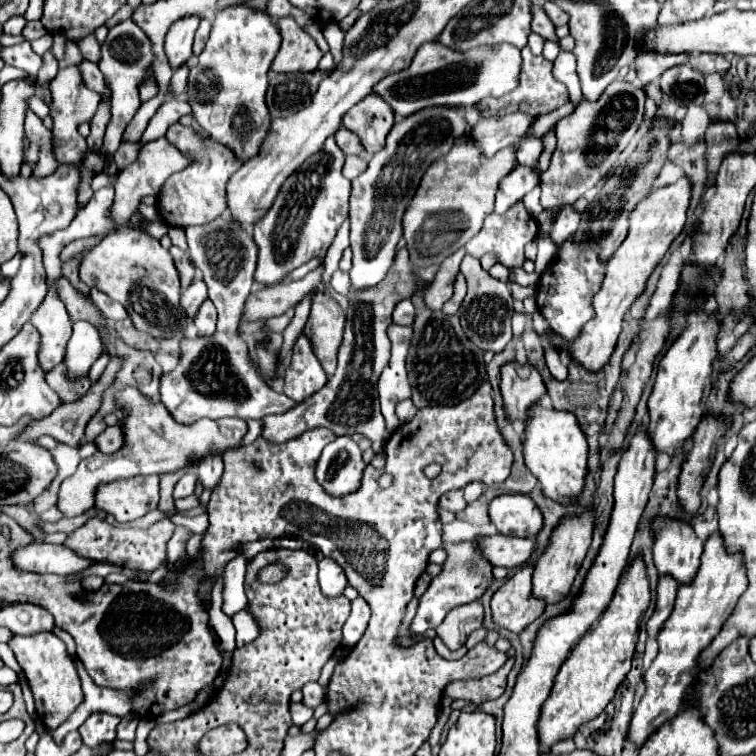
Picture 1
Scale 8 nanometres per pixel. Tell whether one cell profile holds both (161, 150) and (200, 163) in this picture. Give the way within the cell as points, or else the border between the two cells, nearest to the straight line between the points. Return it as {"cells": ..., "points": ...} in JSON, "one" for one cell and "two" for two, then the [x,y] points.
{"cells":"two","points":[[159,191],[169,176],[185,169],[186,165],[189,165],[190,162],[190,159],[178,153],[177,148],[165,137]]}

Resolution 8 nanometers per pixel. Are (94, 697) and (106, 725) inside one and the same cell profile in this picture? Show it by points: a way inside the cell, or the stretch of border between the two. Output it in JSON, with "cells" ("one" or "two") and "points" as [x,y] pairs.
{"cells":"two","points":[[78,730],[87,718],[95,713],[105,713],[121,718]]}

